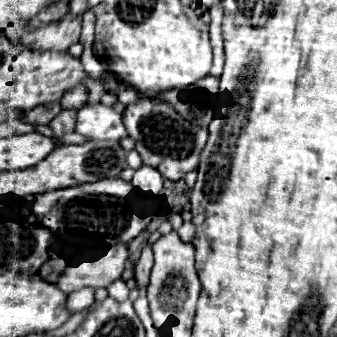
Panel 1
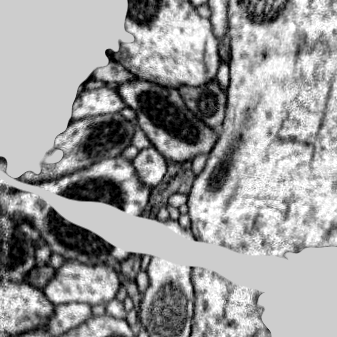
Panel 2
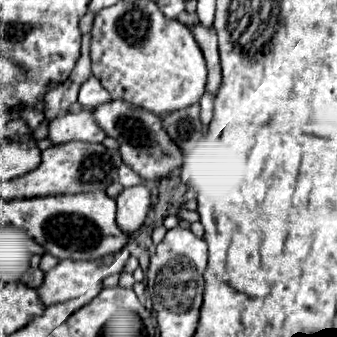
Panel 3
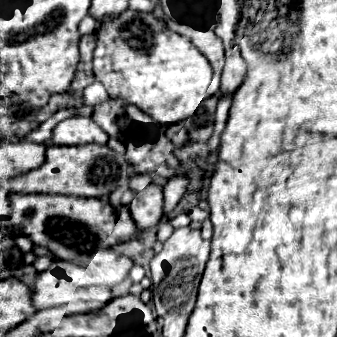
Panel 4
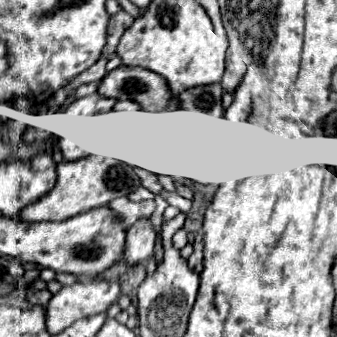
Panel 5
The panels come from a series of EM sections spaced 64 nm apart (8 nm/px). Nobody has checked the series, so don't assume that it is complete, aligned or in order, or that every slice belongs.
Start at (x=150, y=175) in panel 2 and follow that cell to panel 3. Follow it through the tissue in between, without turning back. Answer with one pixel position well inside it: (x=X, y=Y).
(x=133, y=203)

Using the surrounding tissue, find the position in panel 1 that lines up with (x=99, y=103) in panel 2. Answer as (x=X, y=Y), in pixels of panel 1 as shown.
(x=99, y=126)

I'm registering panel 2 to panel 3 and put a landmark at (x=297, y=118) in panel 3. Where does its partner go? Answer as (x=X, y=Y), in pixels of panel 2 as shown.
(x=291, y=124)

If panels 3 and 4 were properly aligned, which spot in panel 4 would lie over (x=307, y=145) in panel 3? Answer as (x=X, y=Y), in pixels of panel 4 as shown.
(x=309, y=140)

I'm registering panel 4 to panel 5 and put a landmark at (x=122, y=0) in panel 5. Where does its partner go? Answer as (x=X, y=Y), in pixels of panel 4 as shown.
(x=93, y=21)

